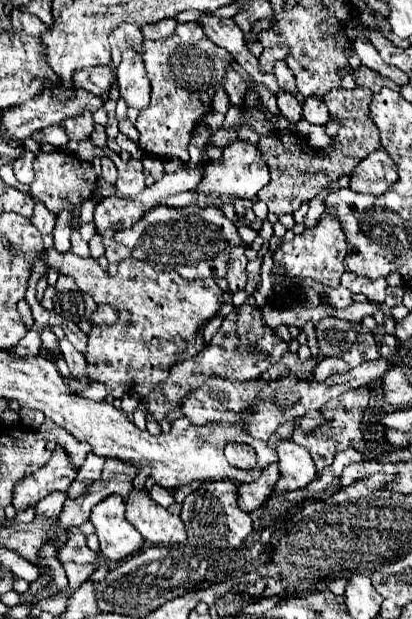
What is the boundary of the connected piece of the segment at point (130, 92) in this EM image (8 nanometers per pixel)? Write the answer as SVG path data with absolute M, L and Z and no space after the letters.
M136 49L122 51L122 63L118 65L118 87L120 97L126 99L128 107L138 111L146 109L150 103L150 81L146 79L146 69L142 55Z

